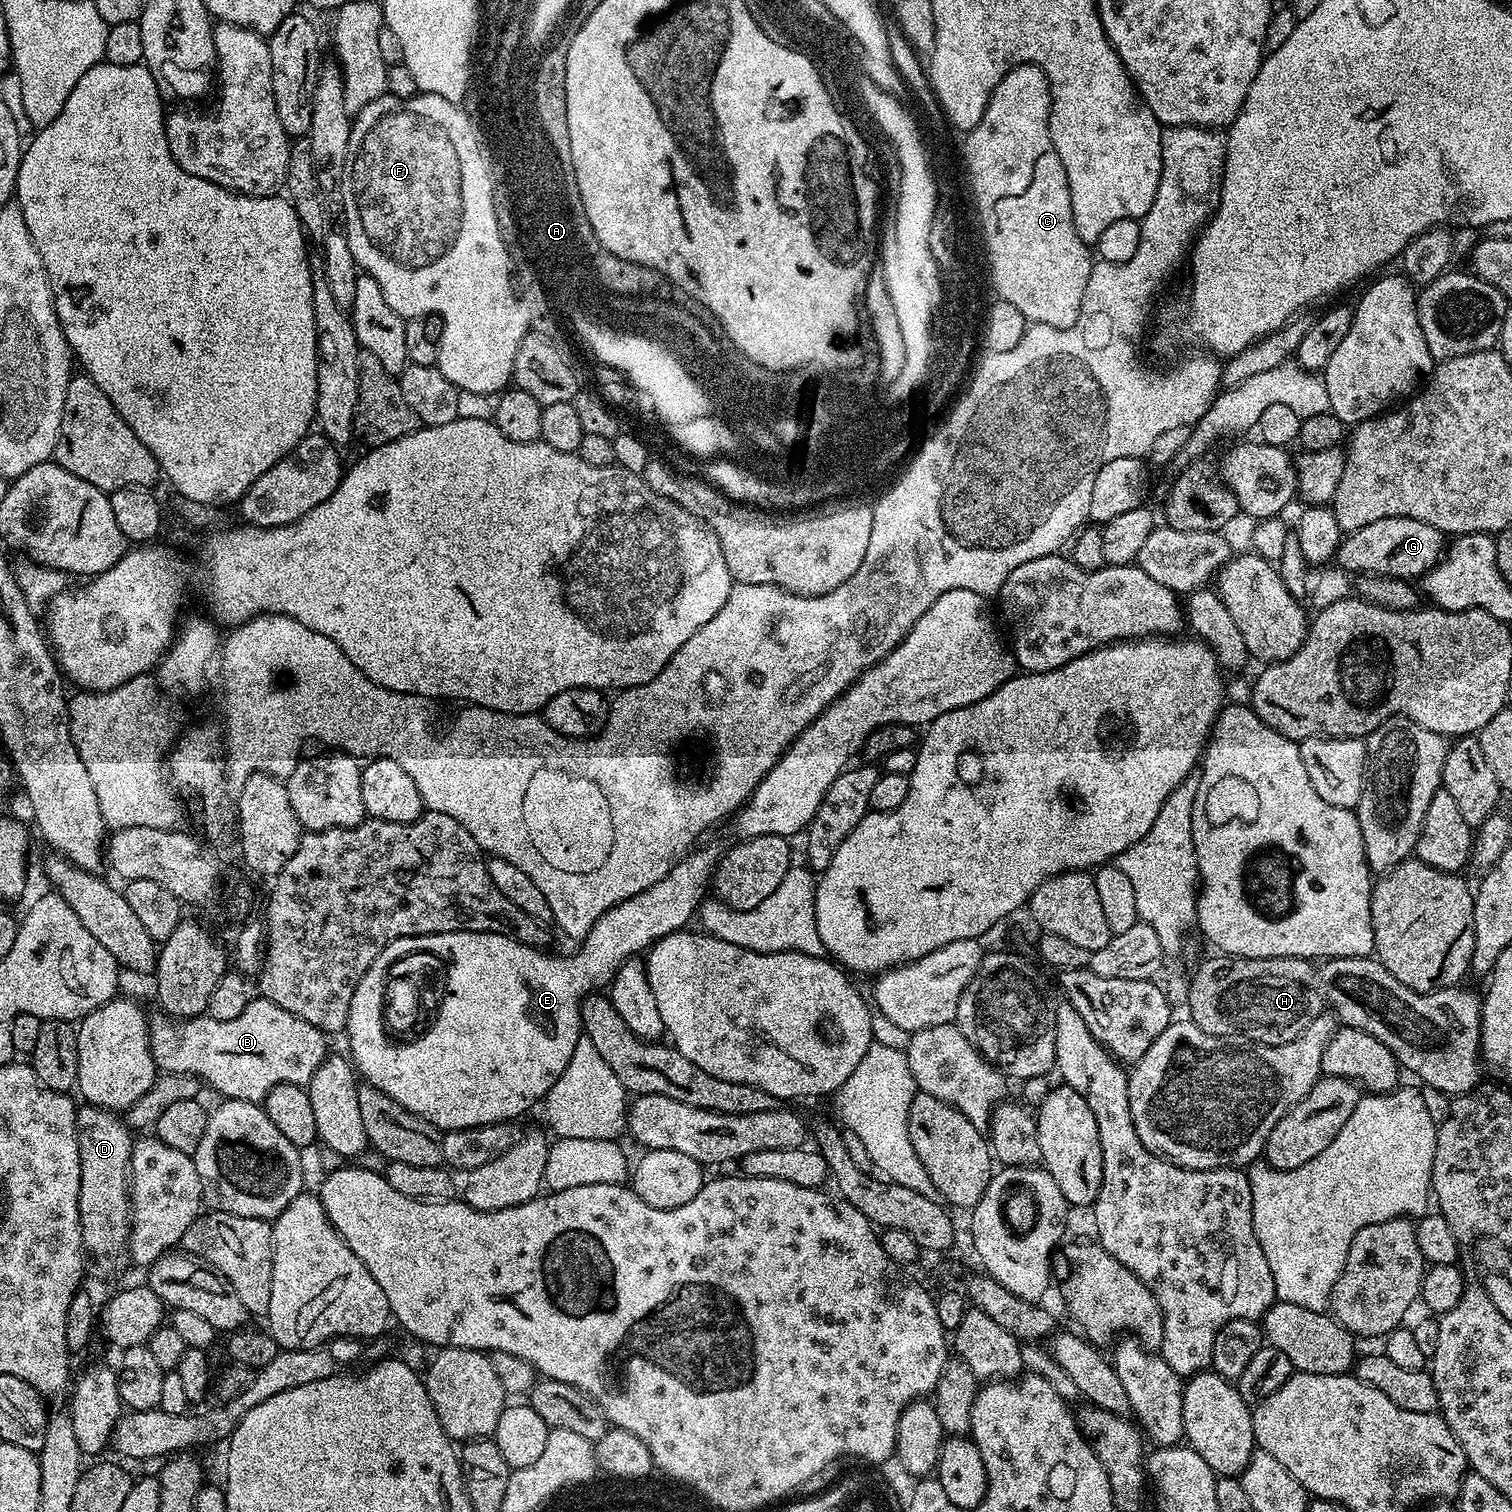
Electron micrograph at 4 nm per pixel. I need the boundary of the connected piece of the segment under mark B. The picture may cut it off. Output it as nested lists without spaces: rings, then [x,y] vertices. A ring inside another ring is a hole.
[[[263,998],[249,999],[246,1010],[242,1010],[238,1018],[230,1018],[230,1022],[218,1022],[218,1018],[210,1018],[206,1014],[187,1018],[159,1015],[153,1015],[150,1020],[152,1057],[157,1069],[164,1074],[197,1077],[207,1087],[209,1084],[214,1091],[221,1092],[221,1097],[229,1100],[260,1102],[271,1088],[279,1084],[307,1086],[310,1078],[314,1078],[314,1070],[318,1070],[330,1052],[324,1041],[327,1040],[325,1033],[310,1026],[310,1022],[290,1014],[290,1010],[282,1010],[282,1006],[274,1006],[274,1002]]]

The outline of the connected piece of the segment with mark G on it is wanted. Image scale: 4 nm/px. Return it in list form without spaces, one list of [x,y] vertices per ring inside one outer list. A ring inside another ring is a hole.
[[[1391,516],[1378,518],[1378,522],[1362,526],[1362,530],[1347,533],[1340,541],[1340,549],[1334,560],[1349,574],[1375,574],[1409,581],[1412,576],[1427,576],[1430,569],[1440,562],[1445,551],[1445,533],[1430,526],[1430,522],[1418,522],[1418,518]]]

